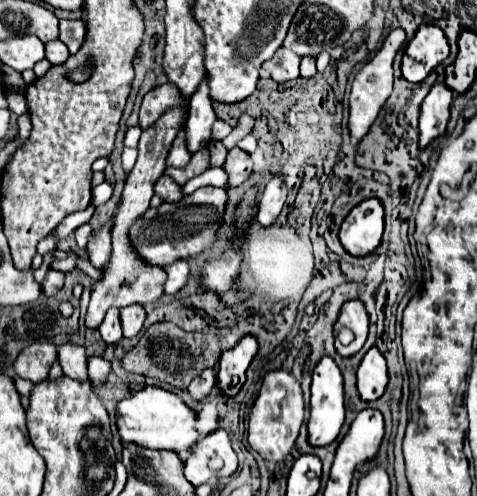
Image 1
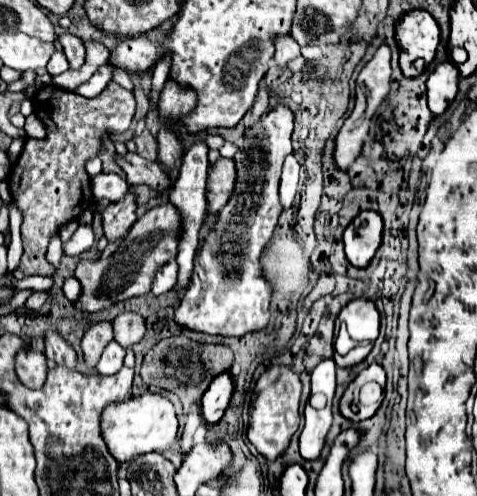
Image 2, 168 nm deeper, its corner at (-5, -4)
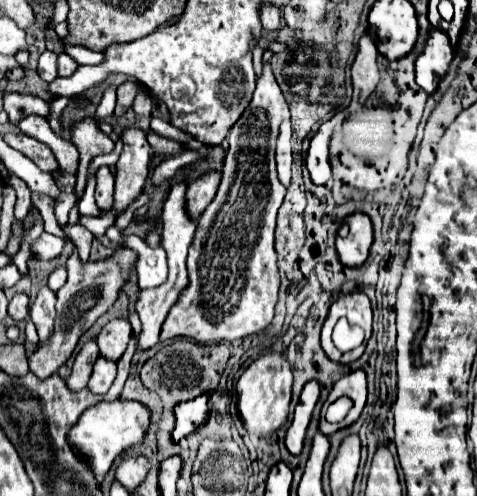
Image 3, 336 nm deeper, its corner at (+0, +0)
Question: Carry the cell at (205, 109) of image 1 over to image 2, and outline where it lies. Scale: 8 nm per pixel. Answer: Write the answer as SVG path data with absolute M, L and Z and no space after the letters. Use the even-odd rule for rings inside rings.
M197 142L191 146L191 150L185 154L179 176L169 192L169 202L181 212L181 244L179 244L179 252L177 252L177 264L179 264L179 280L177 286L173 288L175 294L183 292L189 282L191 282L191 270L193 270L193 258L195 258L195 250L199 246L199 230L205 222L205 210L207 210L207 200L205 200L205 182L207 182L207 168L209 168L209 160L207 160L207 144L205 142Z

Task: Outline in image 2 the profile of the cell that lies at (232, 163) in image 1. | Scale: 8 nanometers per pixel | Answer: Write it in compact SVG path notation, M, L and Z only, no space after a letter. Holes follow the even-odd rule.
M219 158L213 166L209 166L207 176L207 210L215 214L221 210L235 186L235 162L229 158Z

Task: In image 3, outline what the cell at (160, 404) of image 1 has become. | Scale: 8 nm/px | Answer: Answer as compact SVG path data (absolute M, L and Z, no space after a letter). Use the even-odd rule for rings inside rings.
M122 398L114 402L100 400L80 416L80 420L72 428L72 434L68 434L68 440L72 448L76 448L76 452L80 452L86 460L92 460L96 476L104 478L104 474L110 470L110 466L122 452L144 440L146 430L150 426L150 418L152 418L150 408L138 400L122 400Z

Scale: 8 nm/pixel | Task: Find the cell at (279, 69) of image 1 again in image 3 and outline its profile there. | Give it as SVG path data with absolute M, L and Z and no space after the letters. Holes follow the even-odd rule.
M264 8L264 12L260 12L260 18L266 32L278 32L282 28L282 12L278 8Z

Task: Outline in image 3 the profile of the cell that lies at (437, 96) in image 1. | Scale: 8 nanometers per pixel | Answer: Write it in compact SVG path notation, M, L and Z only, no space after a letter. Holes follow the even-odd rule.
M440 30L432 32L422 56L416 60L416 84L426 94L434 94L440 80L446 76L452 58L454 50L448 44L448 36L444 36Z

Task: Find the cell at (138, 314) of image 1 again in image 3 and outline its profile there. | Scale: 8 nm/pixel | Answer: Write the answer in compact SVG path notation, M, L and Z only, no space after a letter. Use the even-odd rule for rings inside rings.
M114 318L110 320L102 332L98 334L98 348L100 356L118 360L124 354L124 348L128 346L132 336L132 326L128 318Z

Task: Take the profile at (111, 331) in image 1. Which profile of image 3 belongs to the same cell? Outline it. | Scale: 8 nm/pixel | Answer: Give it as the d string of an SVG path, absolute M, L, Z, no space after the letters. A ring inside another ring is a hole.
M100 356L94 364L94 372L90 376L90 382L88 382L88 388L96 394L104 394L108 392L108 388L112 386L116 378L116 362L114 360L108 360L104 356Z

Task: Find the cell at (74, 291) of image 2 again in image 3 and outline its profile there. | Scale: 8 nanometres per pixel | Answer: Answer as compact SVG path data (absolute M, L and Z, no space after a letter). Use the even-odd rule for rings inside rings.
M58 267L52 274L49 276L48 279L48 287L57 292L67 280L67 271L65 267Z

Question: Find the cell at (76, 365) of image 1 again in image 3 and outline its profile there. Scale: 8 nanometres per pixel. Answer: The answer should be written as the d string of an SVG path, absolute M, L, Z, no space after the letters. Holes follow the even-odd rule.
M42 288L30 308L30 320L36 324L40 344L46 344L54 332L54 318L56 318L56 294L50 288Z

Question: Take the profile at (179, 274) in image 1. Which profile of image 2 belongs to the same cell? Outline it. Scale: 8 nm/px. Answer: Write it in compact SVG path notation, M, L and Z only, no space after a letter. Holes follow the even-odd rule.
M169 260L169 264L163 264L157 272L155 272L155 280L153 280L153 288L151 292L155 296L169 292L173 286L177 284L177 262Z

